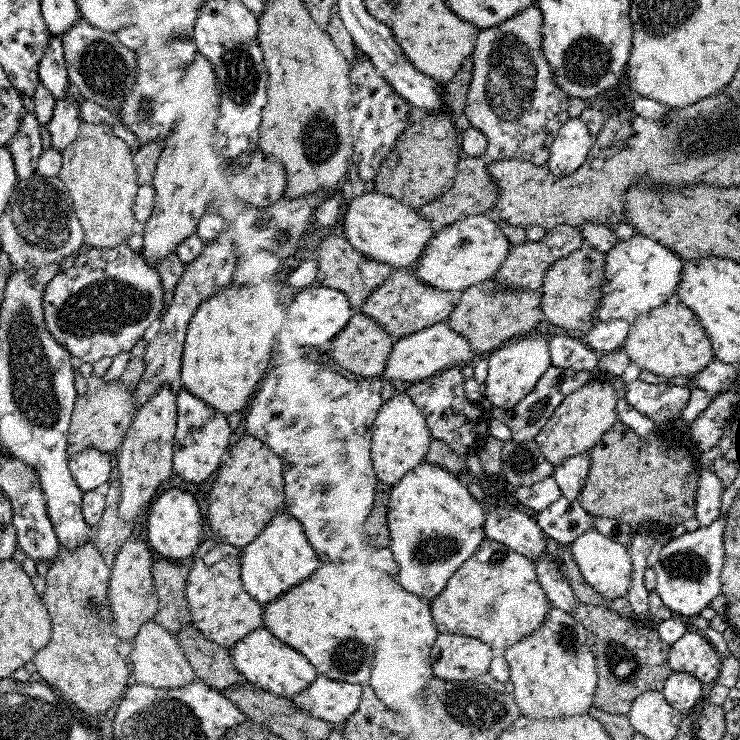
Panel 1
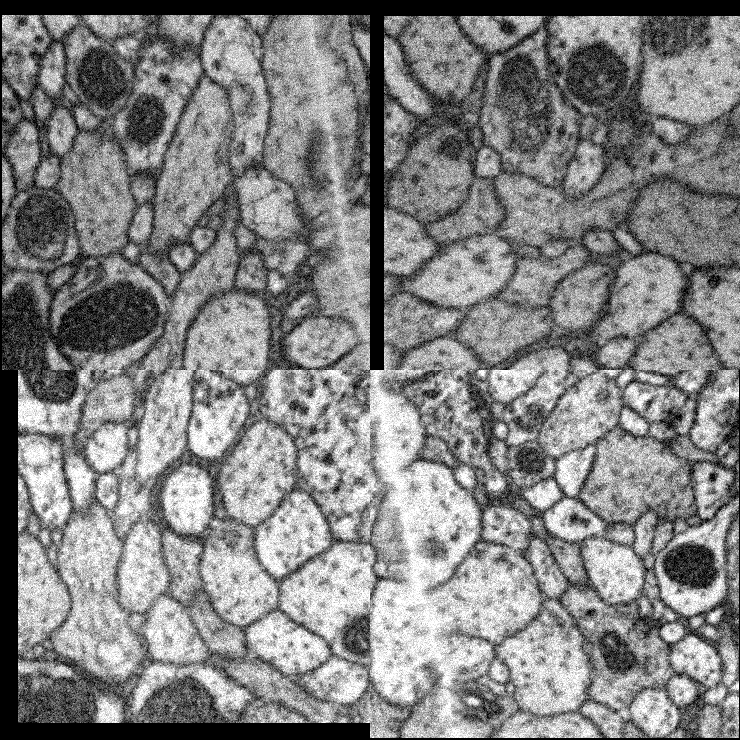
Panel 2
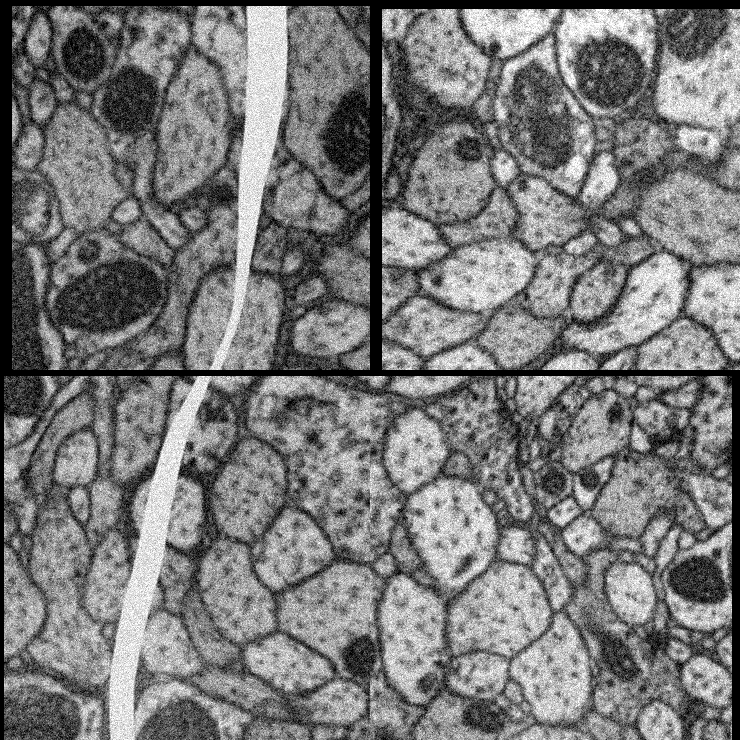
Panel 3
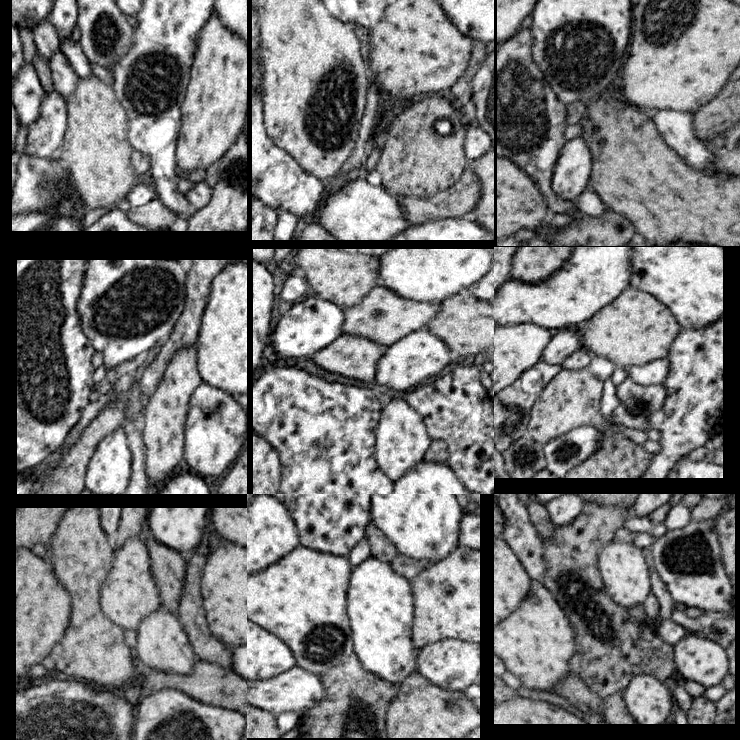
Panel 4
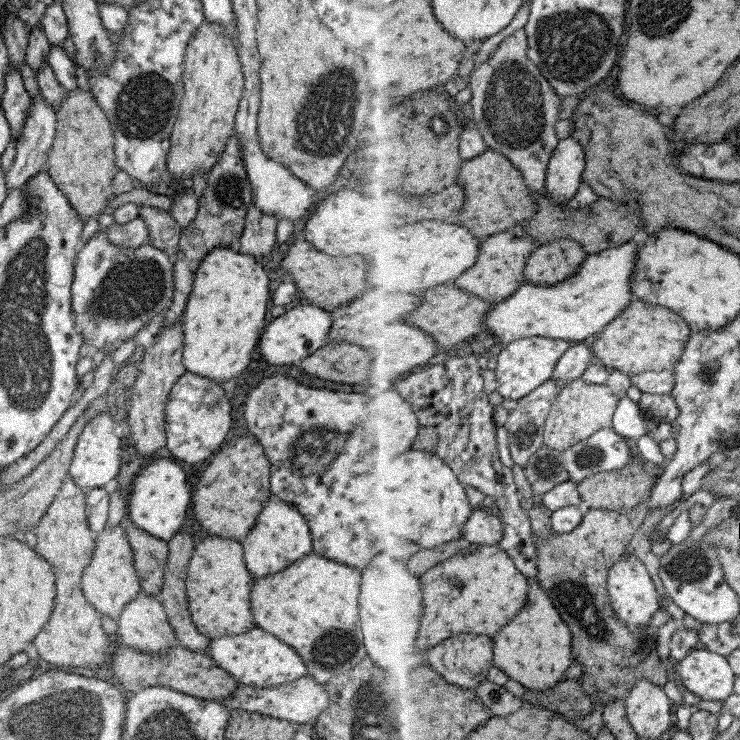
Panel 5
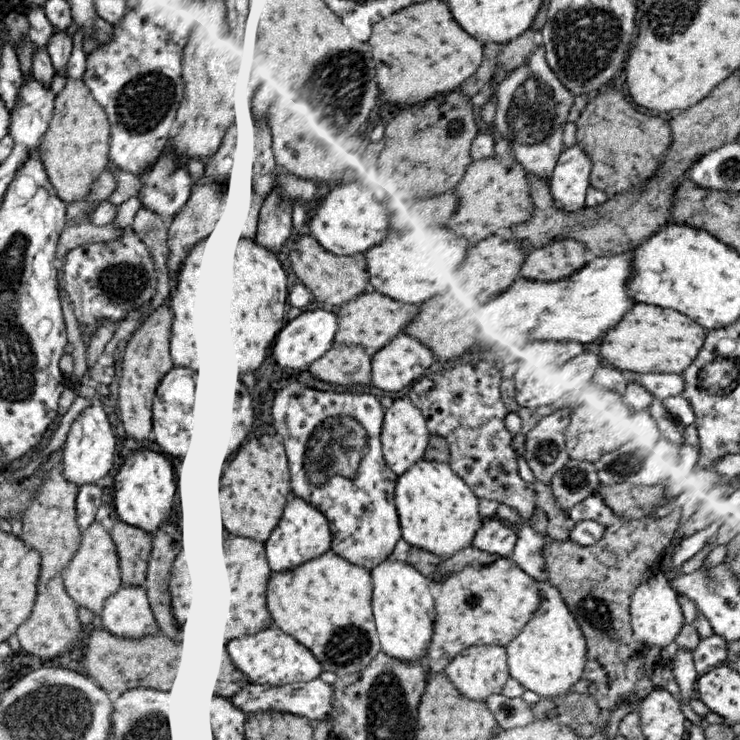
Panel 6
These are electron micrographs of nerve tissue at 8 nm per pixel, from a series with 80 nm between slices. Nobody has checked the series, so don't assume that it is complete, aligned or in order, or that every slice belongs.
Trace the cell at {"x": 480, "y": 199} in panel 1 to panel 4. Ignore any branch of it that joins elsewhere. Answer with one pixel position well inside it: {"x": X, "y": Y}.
{"x": 457, "y": 202}

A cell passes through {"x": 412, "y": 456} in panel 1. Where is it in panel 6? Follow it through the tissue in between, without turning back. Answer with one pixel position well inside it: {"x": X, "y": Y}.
{"x": 404, "y": 437}

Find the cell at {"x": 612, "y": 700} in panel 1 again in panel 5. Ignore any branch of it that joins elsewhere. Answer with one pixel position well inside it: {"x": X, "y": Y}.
{"x": 573, "y": 568}

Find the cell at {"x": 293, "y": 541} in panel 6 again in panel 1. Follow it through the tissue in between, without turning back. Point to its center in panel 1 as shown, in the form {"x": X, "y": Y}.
{"x": 280, "y": 557}

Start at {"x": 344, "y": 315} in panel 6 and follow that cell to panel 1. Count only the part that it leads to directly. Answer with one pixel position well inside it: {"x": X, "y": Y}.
{"x": 401, "y": 305}

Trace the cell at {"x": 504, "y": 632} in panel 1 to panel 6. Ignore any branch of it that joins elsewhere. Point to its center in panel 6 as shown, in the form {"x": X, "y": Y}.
{"x": 484, "y": 605}

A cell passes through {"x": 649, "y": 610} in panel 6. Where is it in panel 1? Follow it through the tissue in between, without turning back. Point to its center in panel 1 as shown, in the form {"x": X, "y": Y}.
{"x": 606, "y": 566}

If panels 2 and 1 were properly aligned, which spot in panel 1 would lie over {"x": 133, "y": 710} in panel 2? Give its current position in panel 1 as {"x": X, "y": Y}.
{"x": 118, "y": 729}

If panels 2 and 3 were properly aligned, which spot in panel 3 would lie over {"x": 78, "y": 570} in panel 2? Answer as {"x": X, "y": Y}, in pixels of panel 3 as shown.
{"x": 51, "y": 585}

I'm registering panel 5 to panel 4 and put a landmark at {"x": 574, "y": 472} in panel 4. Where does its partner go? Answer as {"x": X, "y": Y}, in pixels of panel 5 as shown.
{"x": 591, "y": 482}

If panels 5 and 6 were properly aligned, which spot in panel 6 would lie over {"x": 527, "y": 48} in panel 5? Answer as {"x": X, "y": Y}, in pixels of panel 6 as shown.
{"x": 546, "y": 51}

